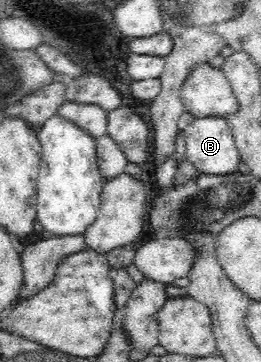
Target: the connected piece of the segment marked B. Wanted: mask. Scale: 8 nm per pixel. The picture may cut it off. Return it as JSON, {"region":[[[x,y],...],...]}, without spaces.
{"region":[[[225,118],[195,119],[184,132],[187,160],[200,173],[227,175],[237,171],[241,159]]]}

